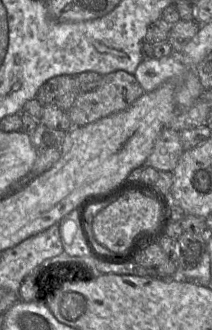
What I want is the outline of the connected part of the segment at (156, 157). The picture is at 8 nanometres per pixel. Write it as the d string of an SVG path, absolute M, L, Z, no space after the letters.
M165 127L159 134L146 165L158 171L173 171L184 152L180 132Z

